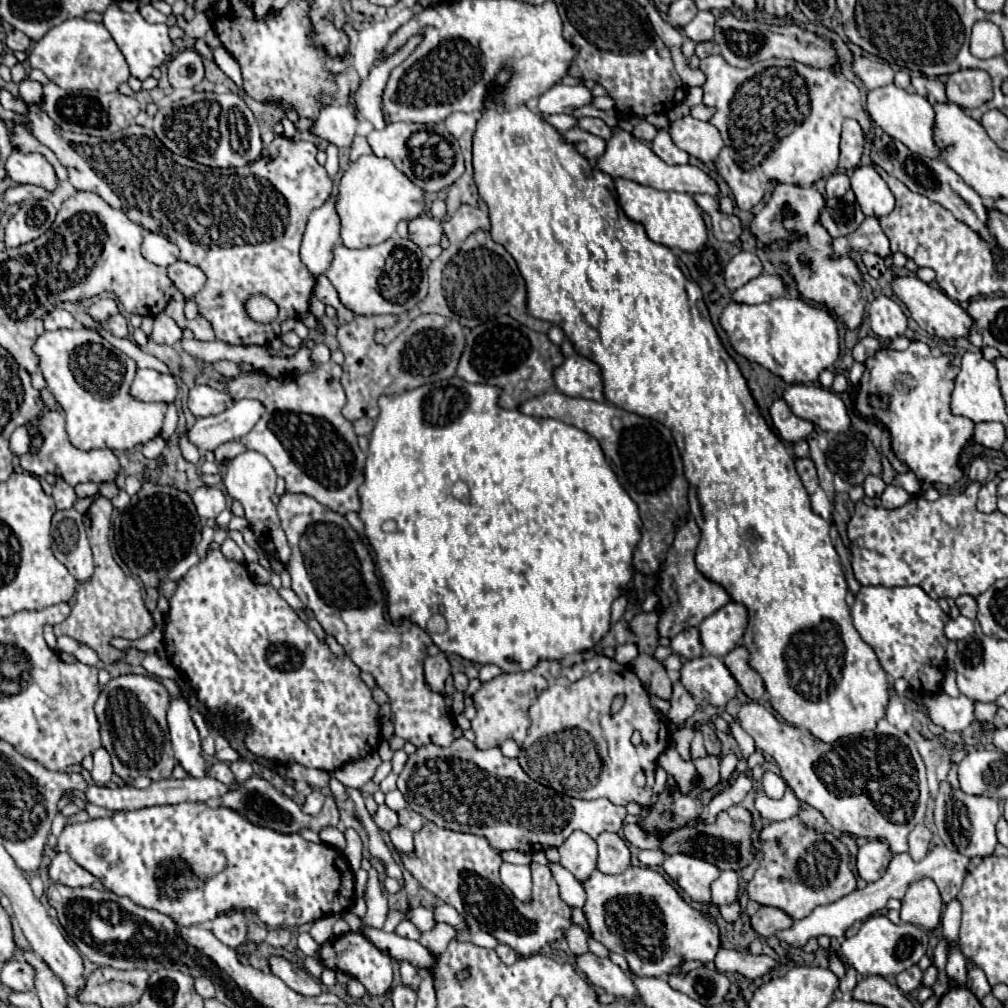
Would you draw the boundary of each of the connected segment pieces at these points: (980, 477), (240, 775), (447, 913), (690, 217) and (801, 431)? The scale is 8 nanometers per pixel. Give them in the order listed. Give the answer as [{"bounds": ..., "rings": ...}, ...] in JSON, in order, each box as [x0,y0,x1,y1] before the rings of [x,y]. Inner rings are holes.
[{"bounds":[969,457,989,483],"rings":[[[975,457],[975,459],[971,461],[971,467],[969,467],[969,477],[971,477],[971,481],[985,483],[987,475],[989,475],[989,471],[987,471],[985,461],[983,461],[983,459],[979,459],[979,457]]]},{"bounds":[231,761,253,783],"rings":[[[235,761],[235,763],[231,763],[231,771],[235,775],[235,781],[239,781],[239,783],[249,779],[253,775],[253,769],[251,769],[251,765],[247,761]]]},{"bounds":[433,903,465,931],"rings":[[[441,903],[441,905],[437,905],[437,907],[433,909],[433,913],[435,913],[435,921],[439,921],[439,923],[455,923],[455,927],[457,927],[459,931],[465,929],[465,919],[463,919],[453,907]]]},{"bounds":[615,179,707,251],"rings":[[[629,179],[615,181],[619,193],[619,205],[627,213],[629,219],[641,221],[649,239],[667,247],[679,247],[681,251],[697,251],[707,241],[707,227],[703,221],[703,211],[695,203],[695,199],[687,193],[665,193],[653,187],[639,185]]]},{"bounds":[769,399,815,443],"rings":[[[775,399],[771,409],[769,409],[769,413],[771,413],[773,425],[777,427],[779,435],[785,441],[791,441],[791,443],[801,441],[801,439],[805,439],[815,429],[811,421],[793,415],[793,411],[789,409],[789,405],[783,399]]]}]

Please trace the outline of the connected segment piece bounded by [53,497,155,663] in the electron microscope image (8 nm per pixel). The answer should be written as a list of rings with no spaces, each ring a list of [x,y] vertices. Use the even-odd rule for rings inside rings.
[[[101,497],[101,499],[95,499],[93,505],[89,507],[89,511],[83,515],[87,537],[89,537],[93,557],[95,557],[95,573],[91,575],[91,579],[87,583],[77,585],[77,593],[75,593],[77,597],[75,597],[71,615],[63,623],[53,625],[55,637],[69,635],[81,643],[87,643],[89,647],[93,647],[97,651],[97,655],[103,663],[117,663],[125,657],[123,651],[119,651],[111,645],[113,637],[123,637],[123,639],[133,641],[133,639],[139,639],[139,637],[151,633],[151,629],[155,627],[153,617],[143,603],[139,583],[135,579],[131,579],[129,575],[125,575],[113,559],[108,539],[111,531],[111,511],[113,511],[111,501]]]

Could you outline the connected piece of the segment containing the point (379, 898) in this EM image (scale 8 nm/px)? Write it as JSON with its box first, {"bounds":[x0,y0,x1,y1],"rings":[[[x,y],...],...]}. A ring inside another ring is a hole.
{"bounds":[363,867,389,929],"rings":[[[371,867],[369,871],[369,879],[365,885],[365,903],[367,903],[367,915],[363,917],[363,923],[375,929],[381,929],[389,911],[387,905],[387,897],[383,891],[383,885],[379,881],[379,873]]]}

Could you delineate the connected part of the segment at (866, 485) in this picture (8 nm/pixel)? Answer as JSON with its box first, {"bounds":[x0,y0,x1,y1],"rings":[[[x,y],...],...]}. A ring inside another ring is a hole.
{"bounds":[863,475,885,499],"rings":[[[867,475],[867,479],[863,481],[863,489],[865,489],[865,495],[867,497],[875,499],[875,497],[881,497],[881,491],[885,489],[885,483],[877,475]]]}

